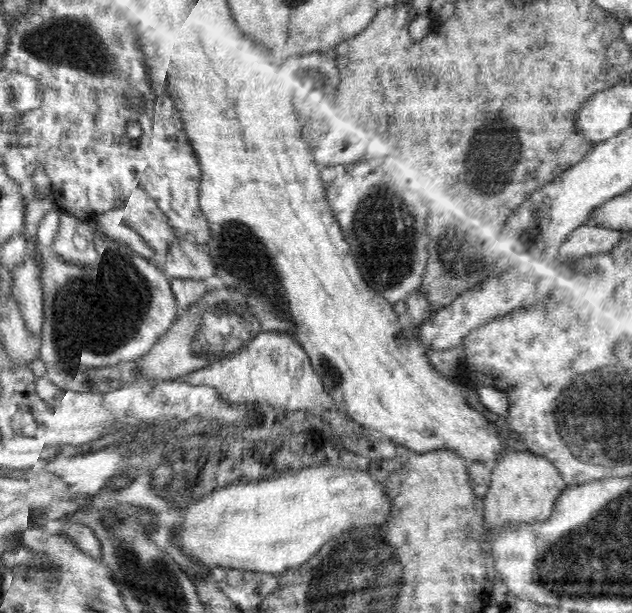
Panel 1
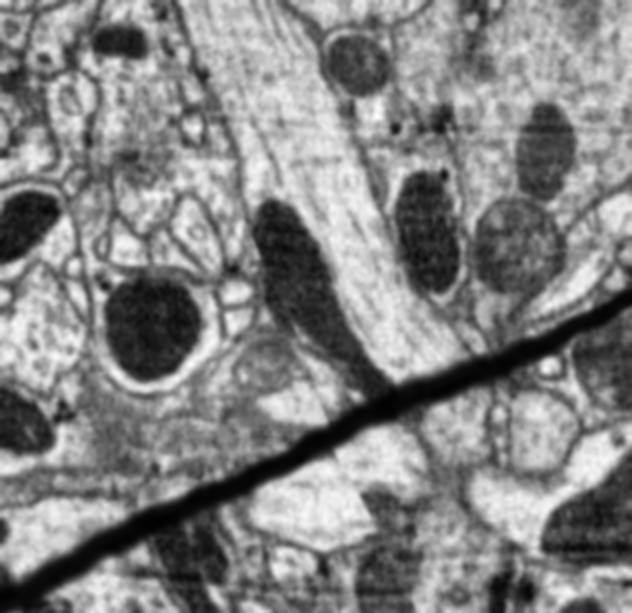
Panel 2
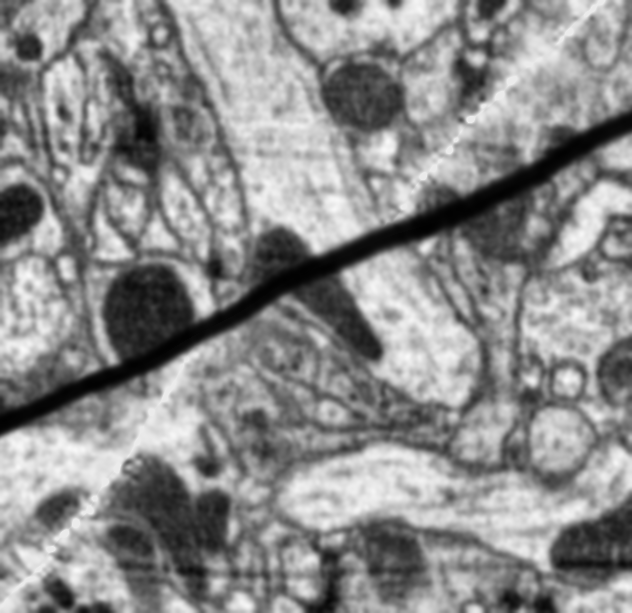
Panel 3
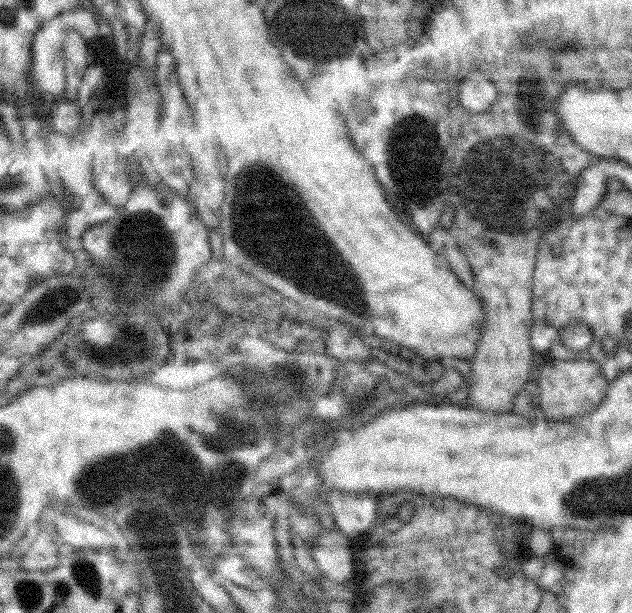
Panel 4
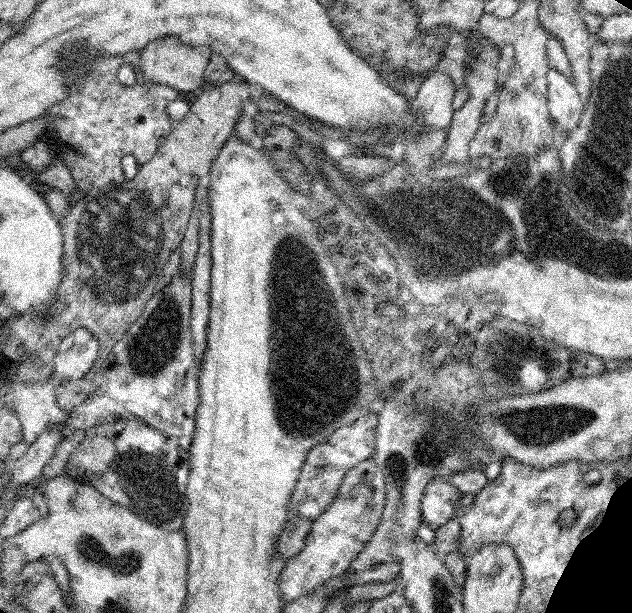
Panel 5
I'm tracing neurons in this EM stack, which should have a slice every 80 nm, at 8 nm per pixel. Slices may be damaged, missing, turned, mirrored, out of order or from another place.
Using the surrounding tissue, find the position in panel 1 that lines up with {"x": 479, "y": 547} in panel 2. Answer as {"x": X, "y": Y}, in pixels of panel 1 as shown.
{"x": 458, "y": 574}

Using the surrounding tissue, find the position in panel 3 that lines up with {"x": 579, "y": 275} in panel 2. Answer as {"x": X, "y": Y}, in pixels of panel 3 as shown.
{"x": 573, "y": 246}

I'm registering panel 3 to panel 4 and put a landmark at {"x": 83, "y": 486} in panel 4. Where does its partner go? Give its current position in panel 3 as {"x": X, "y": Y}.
{"x": 51, "y": 511}

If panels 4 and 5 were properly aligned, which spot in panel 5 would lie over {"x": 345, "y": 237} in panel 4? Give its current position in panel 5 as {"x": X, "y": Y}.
{"x": 256, "y": 309}

